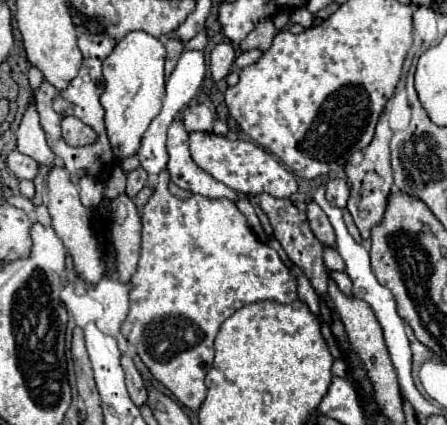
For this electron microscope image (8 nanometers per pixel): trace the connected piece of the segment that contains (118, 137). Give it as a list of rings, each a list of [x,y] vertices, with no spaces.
[[[144,31],[128,33],[104,59],[104,93],[100,95],[100,103],[106,113],[106,131],[116,157],[130,157],[138,151],[142,133],[162,107],[164,59],[166,51],[160,39]]]

